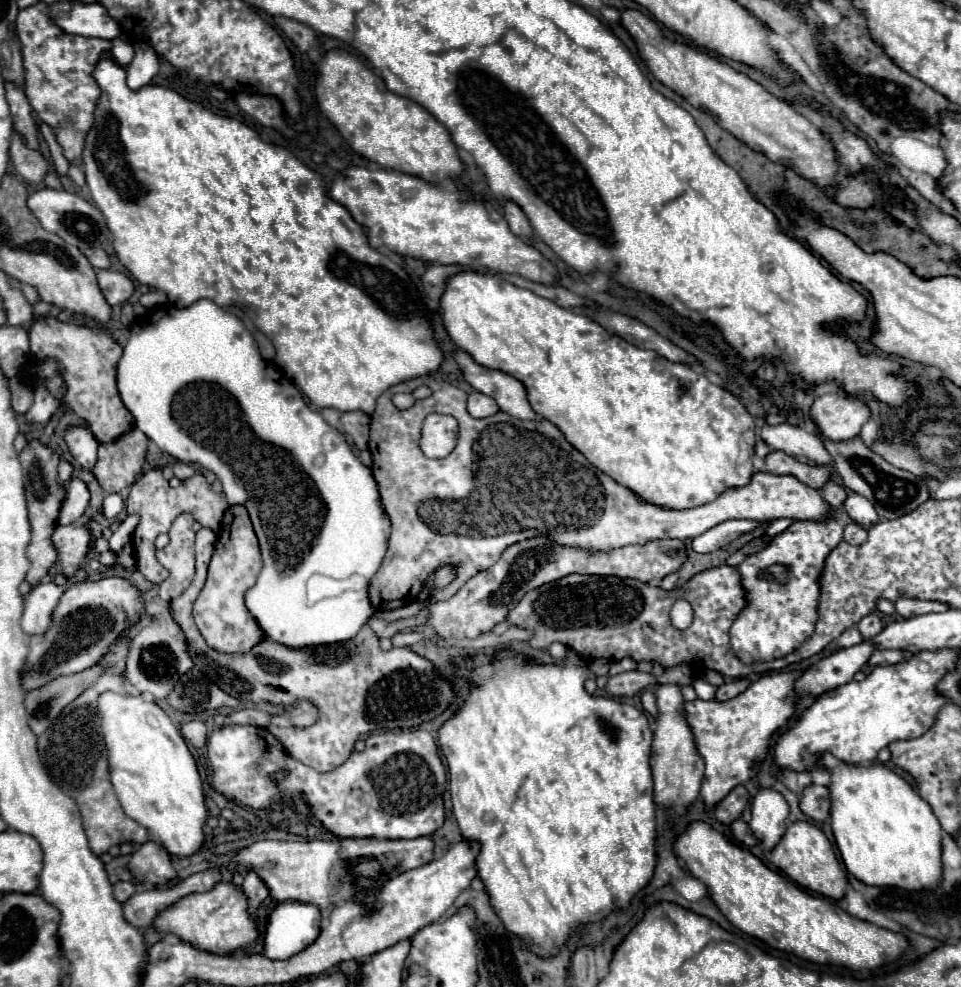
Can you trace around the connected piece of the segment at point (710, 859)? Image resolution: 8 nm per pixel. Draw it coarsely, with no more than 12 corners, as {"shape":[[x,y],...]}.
{"shape":[[707,823],[675,851],[737,929],[879,969],[901,933],[801,891]]}

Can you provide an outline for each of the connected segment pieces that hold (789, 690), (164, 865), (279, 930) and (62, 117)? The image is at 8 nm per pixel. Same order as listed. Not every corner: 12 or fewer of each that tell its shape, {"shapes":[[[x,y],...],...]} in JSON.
{"shapes":[[[801,671],[767,673],[729,701],[683,703],[715,809],[755,775],[795,713]],[[153,841],[131,855],[137,881],[167,885],[177,877],[171,857]],[[279,903],[265,957],[289,959],[319,937],[319,909]],[[19,11],[25,95],[81,167],[111,41]]]}

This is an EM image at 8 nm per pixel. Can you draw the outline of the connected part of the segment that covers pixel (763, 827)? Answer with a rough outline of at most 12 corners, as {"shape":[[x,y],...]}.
{"shape":[[761,789],[751,805],[753,835],[771,851],[785,833],[787,801]]}

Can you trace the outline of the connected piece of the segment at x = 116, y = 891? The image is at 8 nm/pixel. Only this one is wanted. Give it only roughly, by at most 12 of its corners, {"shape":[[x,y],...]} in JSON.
{"shape":[[127,881],[113,885],[113,895],[125,903],[135,893],[135,885]]}

